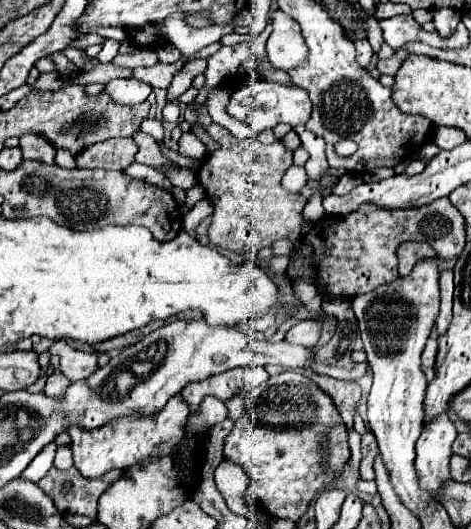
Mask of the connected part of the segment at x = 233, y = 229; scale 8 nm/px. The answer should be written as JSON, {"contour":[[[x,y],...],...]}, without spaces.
{"contour":[[[212,123],[206,131],[220,145],[204,157],[196,173],[198,183],[214,203],[212,223],[208,227],[210,243],[242,253],[244,261],[254,261],[258,251],[270,247],[272,241],[282,237],[298,239],[306,199],[298,193],[284,191],[280,185],[282,175],[292,165],[292,149],[282,141],[264,145],[258,139],[238,139],[218,123]]]}

